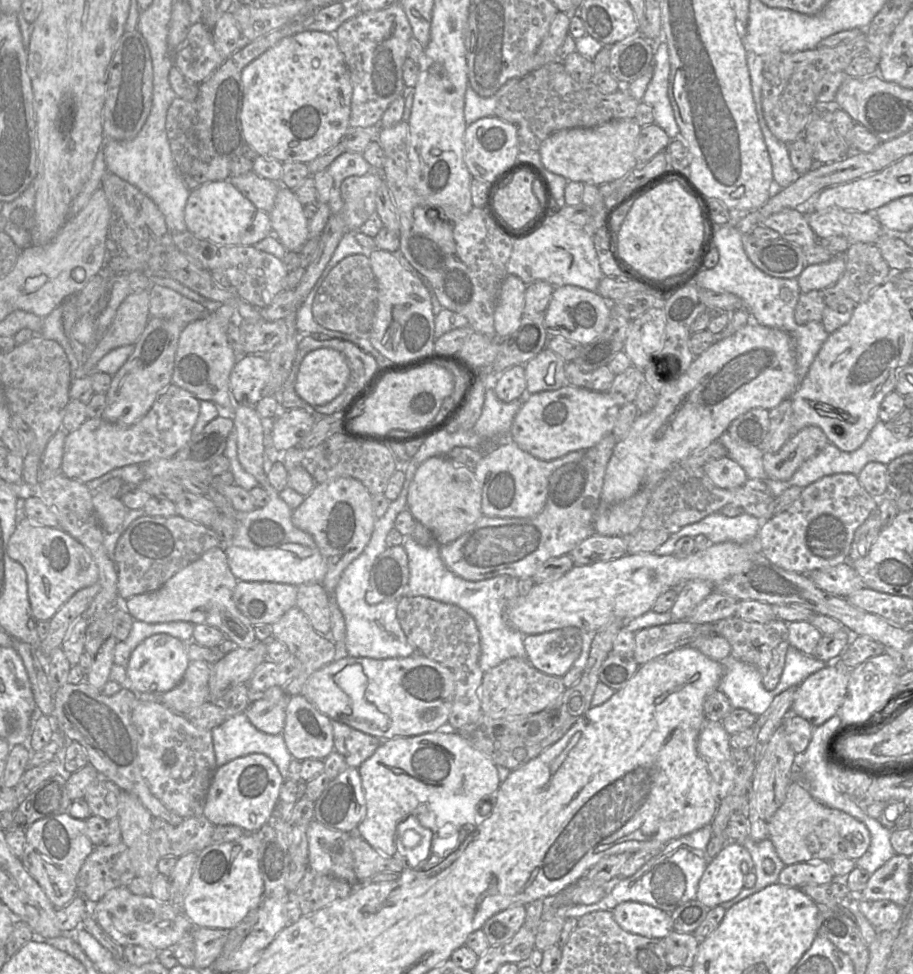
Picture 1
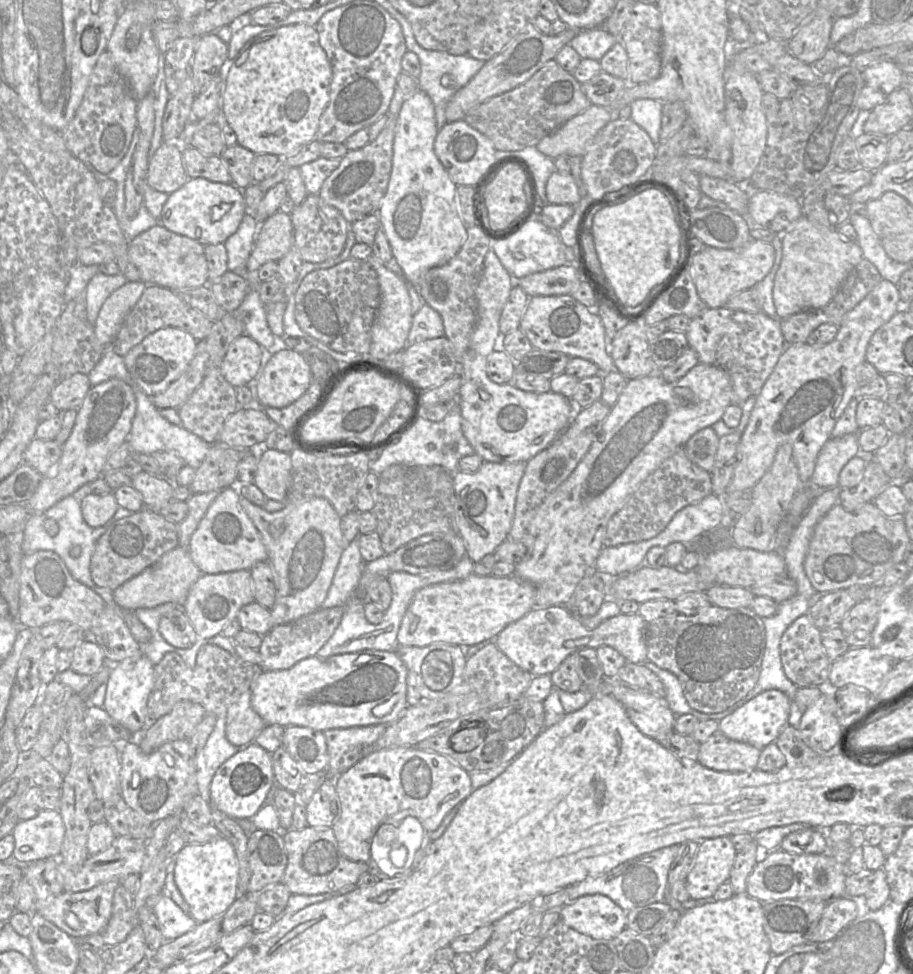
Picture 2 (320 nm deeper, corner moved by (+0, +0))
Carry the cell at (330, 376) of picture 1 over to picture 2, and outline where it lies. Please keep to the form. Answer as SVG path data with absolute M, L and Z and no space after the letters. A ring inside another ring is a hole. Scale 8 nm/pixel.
M289 348L272 355L263 371L247 384L262 407L284 408L308 389L311 368L305 357Z

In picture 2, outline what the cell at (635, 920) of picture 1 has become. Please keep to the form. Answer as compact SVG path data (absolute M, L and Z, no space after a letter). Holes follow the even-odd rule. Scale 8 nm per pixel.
M590 894L563 905L561 921L595 939L613 939L627 924L627 913L603 894Z

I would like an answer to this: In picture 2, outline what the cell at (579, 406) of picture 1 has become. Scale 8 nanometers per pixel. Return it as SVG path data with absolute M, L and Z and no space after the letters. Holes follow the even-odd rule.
M490 249L484 258L483 270L476 287L478 319L468 349L457 373L461 376L458 405L462 431L466 439L485 462L524 462L549 447L574 418L571 399L552 391L527 392L510 383L497 384L487 375L487 358L494 351L500 333L499 320L515 280Z

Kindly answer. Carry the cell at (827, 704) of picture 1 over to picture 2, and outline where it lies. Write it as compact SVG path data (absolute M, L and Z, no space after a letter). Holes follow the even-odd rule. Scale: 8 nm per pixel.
M778 689L763 691L720 720L719 732L731 740L744 742L762 750L770 743L775 743L783 729L789 725L792 704L793 701Z

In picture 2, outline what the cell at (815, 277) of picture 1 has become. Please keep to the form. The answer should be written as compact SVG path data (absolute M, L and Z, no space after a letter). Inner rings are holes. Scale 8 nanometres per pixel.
M802 215L782 234L782 259L773 286L777 318L781 320L804 310L827 305L862 258L862 250L857 242L845 240L837 230L813 224Z

